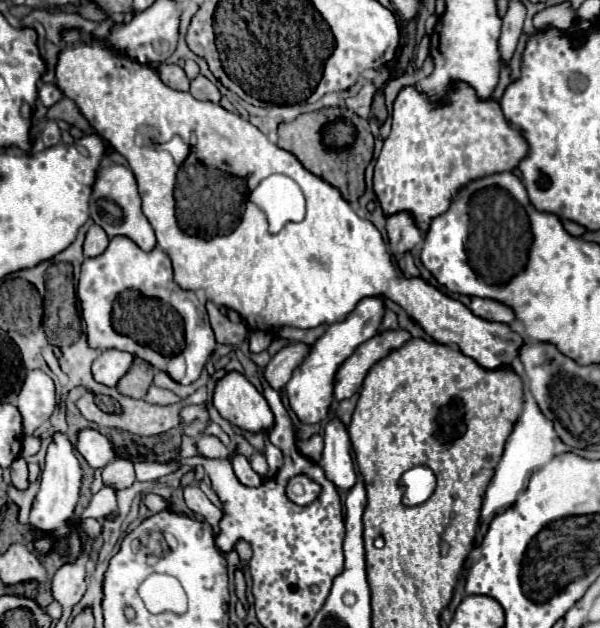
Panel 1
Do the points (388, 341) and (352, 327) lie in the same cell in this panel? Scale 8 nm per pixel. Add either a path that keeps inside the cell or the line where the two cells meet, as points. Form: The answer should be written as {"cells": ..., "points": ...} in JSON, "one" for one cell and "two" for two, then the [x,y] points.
{"cells":"two","points":[[333,401],[333,384],[335,383],[335,376],[340,365],[362,343],[368,342],[379,332]]}

